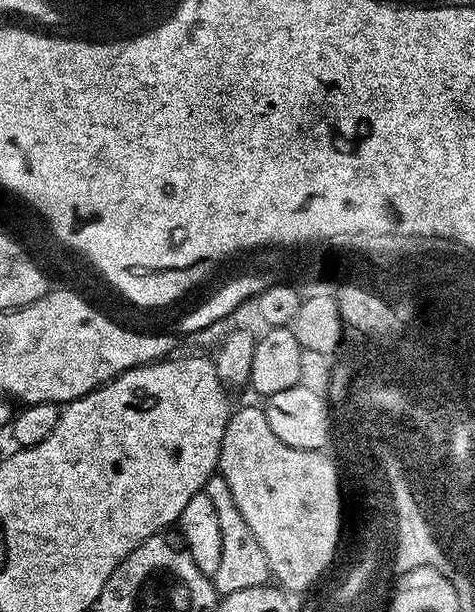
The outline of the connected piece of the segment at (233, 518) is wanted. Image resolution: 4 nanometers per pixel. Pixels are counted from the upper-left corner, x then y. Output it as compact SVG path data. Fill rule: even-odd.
M217 472L208 480L206 492L214 503L218 515L218 528L222 531L222 560L218 563L218 572L211 575L212 585L217 595L242 592L242 588L258 588L272 578L272 570L266 560L266 552L262 552L262 544L254 532L250 532L250 524L242 512L238 512L238 504L234 504L234 492L230 492L230 484L226 484L223 474Z

